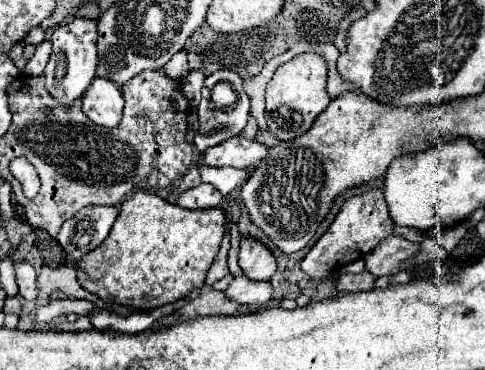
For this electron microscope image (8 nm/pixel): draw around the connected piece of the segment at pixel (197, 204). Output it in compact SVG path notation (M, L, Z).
M201 184L197 188L185 190L177 198L177 206L189 210L205 210L205 208L221 208L223 194L213 184Z

